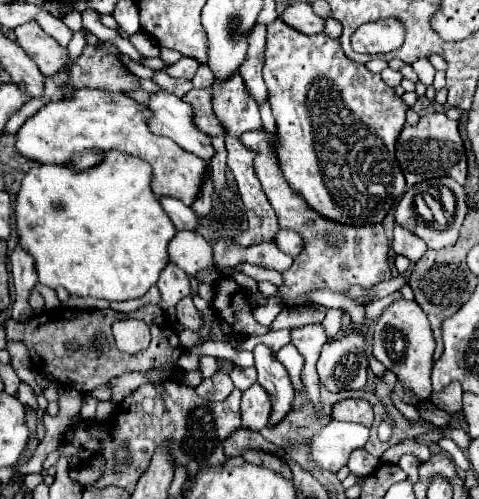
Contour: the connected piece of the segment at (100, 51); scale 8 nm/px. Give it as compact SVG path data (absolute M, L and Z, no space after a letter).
M112 44L86 46L72 66L70 82L62 88L70 96L74 88L98 88L108 92L130 92L138 88L138 78L126 70L120 52Z

